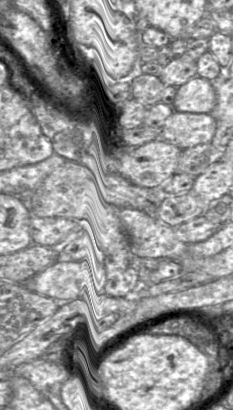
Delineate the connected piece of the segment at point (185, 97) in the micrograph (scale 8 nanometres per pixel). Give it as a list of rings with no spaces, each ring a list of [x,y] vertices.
[[[196,76],[177,87],[172,106],[175,112],[212,114],[216,100],[213,82]]]

